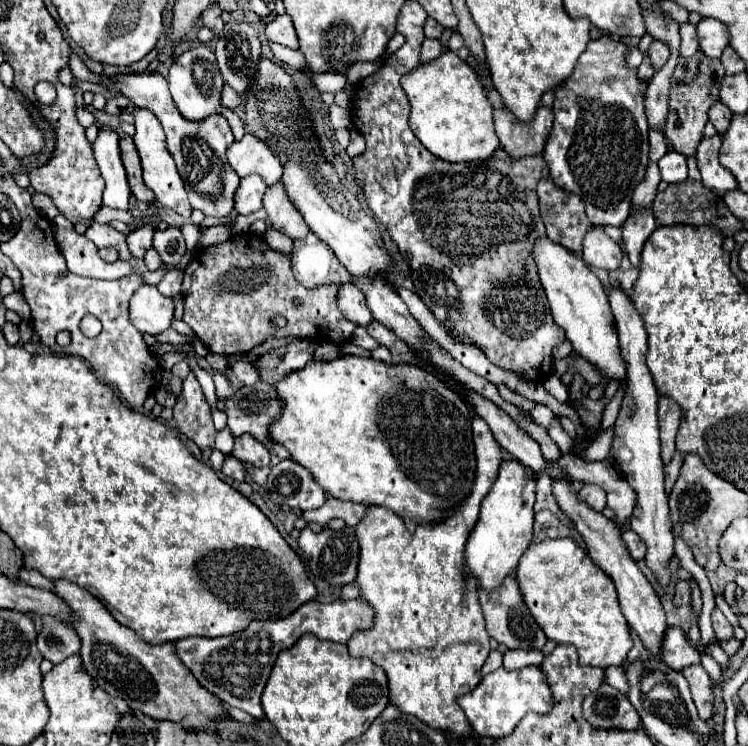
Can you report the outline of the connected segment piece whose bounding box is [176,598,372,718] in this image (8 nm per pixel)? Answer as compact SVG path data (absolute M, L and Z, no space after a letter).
M336 600L332 604L306 602L296 612L280 620L254 620L242 632L224 636L224 638L188 638L176 642L176 652L180 660L190 668L200 686L216 694L220 700L248 712L254 718L260 718L262 706L260 696L274 666L276 656L290 648L302 634L310 632L320 640L332 640L346 644L348 638L362 628L372 626L372 608L362 600Z

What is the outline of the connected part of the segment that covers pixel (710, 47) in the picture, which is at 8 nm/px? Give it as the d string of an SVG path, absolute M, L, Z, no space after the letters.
M702 18L696 24L696 28L698 28L700 50L710 58L720 58L722 50L728 44L728 34L726 34L724 24L716 18Z

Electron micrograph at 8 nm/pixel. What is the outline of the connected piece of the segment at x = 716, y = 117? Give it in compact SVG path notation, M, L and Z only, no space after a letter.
M718 100L718 102L710 108L708 114L710 114L710 122L716 126L716 130L718 130L720 134L724 134L726 128L728 128L728 124L730 124L730 118L732 118L730 108Z

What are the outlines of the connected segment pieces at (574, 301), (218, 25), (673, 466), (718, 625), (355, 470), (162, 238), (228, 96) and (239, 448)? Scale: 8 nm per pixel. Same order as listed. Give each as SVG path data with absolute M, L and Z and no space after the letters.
M538 238L532 248L532 256L540 274L542 288L548 296L552 316L560 328L564 328L566 338L572 342L574 352L578 352L588 362L604 368L604 376L624 380L624 362L620 360L620 346L616 336L614 316L610 312L608 294L604 292L598 276L582 262L580 256L572 254L564 246Z
M218 4L208 6L208 8L204 10L204 14L202 14L202 22L204 22L204 26L212 28L216 34L218 34L218 32L224 28L224 22L222 22L220 14L222 14L222 10L218 8Z
M674 454L672 462L668 466L664 466L664 476L666 476L666 482L664 482L664 488L666 488L666 494L672 492L672 486L678 478L678 472L680 472L680 466L682 466L682 456L680 454Z
M714 608L714 612L712 612L712 626L714 626L718 640L732 638L732 624L726 620L726 616L718 608Z
M340 356L336 360L310 360L304 368L288 372L280 382L276 382L276 394L278 400L282 402L282 412L280 416L270 424L270 438L276 440L278 444L282 444L294 462L298 462L300 466L304 466L314 480L328 490L326 494L330 494L332 498L338 500L350 500L350 502L362 502L362 504L376 504L376 506L384 506L388 510L392 510L394 514L398 514L406 524L412 524L412 528L420 526L420 524L428 524L432 520L436 520L436 516L442 516L446 508L454 508L460 500L464 500L464 496L468 496L470 488L472 488L472 476L474 476L474 468L476 468L476 460L474 460L474 448L472 448L472 428L470 428L470 414L468 414L468 404L464 402L464 398L452 390L452 386L446 384L448 380L440 380L436 374L418 368L418 366L410 366L410 364L386 364L382 360L374 360L374 358L362 358L362 356Z
M178 228L156 230L154 250L160 254L164 264L178 264L186 252L186 244L184 244L180 230Z
M224 84L224 90L222 90L222 106L230 108L230 110L240 106L240 96L228 84Z
M240 436L234 440L234 450L232 450L232 456L240 462L248 462L248 464L254 464L258 468L264 468L268 466L270 462L270 452L266 450L266 446L262 442L258 442L256 438L252 436Z

